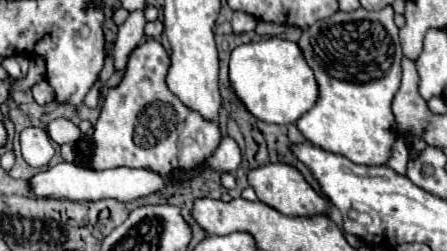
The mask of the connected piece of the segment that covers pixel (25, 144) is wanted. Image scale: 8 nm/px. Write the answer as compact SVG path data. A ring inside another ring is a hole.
M28 126L20 132L20 146L24 160L34 168L46 166L56 154L46 130L38 126Z

